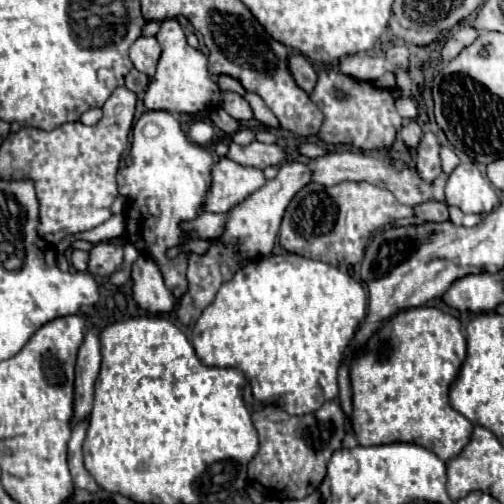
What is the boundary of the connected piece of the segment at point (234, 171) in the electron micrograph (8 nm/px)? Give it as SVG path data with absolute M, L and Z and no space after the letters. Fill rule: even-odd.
M222 157L212 167L212 191L208 193L208 203L204 211L228 213L254 191L264 187L264 171L258 167L244 167L228 157Z

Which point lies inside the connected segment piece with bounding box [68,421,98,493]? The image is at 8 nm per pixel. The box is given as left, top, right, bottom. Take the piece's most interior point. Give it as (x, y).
(82, 479)

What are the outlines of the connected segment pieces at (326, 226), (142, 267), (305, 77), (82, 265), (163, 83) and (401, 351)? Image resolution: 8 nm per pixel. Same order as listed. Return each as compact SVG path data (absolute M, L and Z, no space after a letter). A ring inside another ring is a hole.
M342 181L332 187L308 183L286 207L280 227L280 245L290 253L308 259L348 267L364 259L364 247L376 231L384 229L384 225L394 219L414 215L416 211L398 203L388 189L370 185L366 181Z
M138 257L132 263L134 299L136 303L152 313L170 313L176 309L176 297L166 289L160 271L148 257Z
M294 53L294 55L290 57L290 71L292 71L292 77L296 79L296 83L298 83L306 93L310 93L310 91L314 89L318 77L316 77L316 71L312 69L310 61L308 61L304 55Z
M72 251L72 255L70 255L70 263L74 265L74 269L78 269L78 271L86 271L86 269L88 269L88 257L90 257L88 251Z
M166 19L160 25L160 31L156 35L158 43L162 45L162 57L158 61L158 71L152 77L148 91L144 95L144 105L148 111L170 111L170 113L200 113L206 111L212 105L218 105L220 99L220 89L210 81L208 75L208 57L192 49L186 43L184 31L176 19Z
M416 307L400 311L384 323L384 327L368 341L366 349L352 361L352 429L360 445L388 445L388 443L416 443L434 451L444 463L454 459L470 441L472 423L450 407L448 389L458 377L466 359L466 339L456 317L446 315L434 307Z

